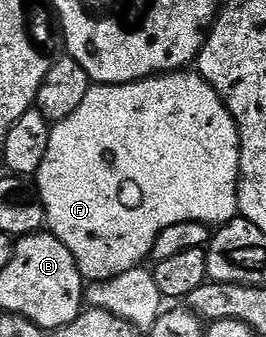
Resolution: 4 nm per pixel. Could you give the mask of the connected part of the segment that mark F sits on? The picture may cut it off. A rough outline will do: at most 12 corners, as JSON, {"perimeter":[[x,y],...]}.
{"perimeter":[[191,69],[93,85],[37,172],[84,280],[239,215],[239,130]]}

